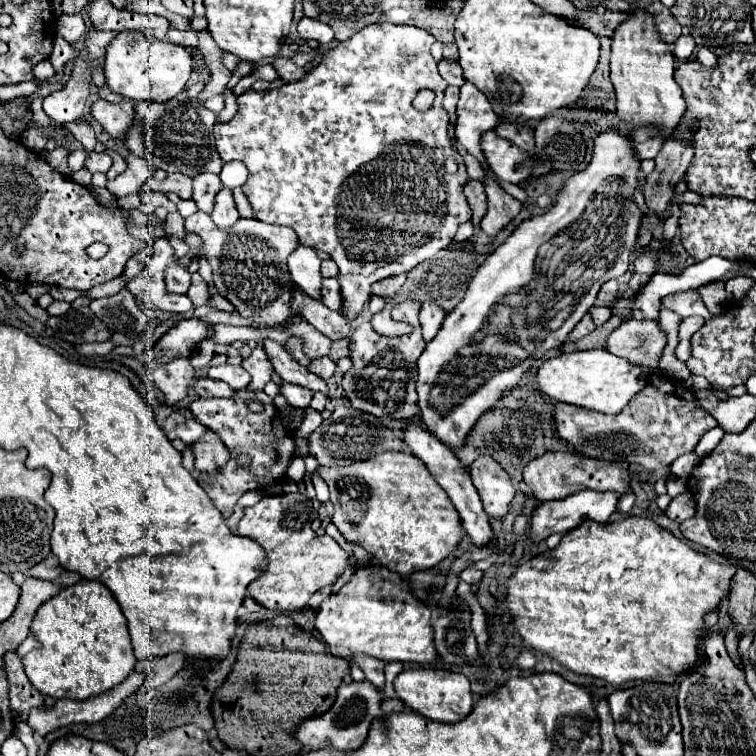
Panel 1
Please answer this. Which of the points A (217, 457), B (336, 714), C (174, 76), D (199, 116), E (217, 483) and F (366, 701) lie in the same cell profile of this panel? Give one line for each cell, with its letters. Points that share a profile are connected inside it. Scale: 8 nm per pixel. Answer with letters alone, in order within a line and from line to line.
A
B F
C
D
E

